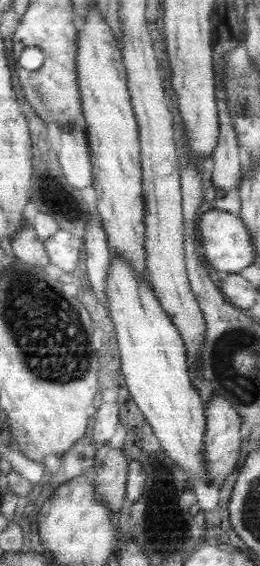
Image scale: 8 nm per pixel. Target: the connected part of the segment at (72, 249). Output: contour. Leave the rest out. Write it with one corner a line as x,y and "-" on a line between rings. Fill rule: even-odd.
61,230
45,243
51,263
60,267
67,275
77,273
81,251
75,246
74,239
68,231

